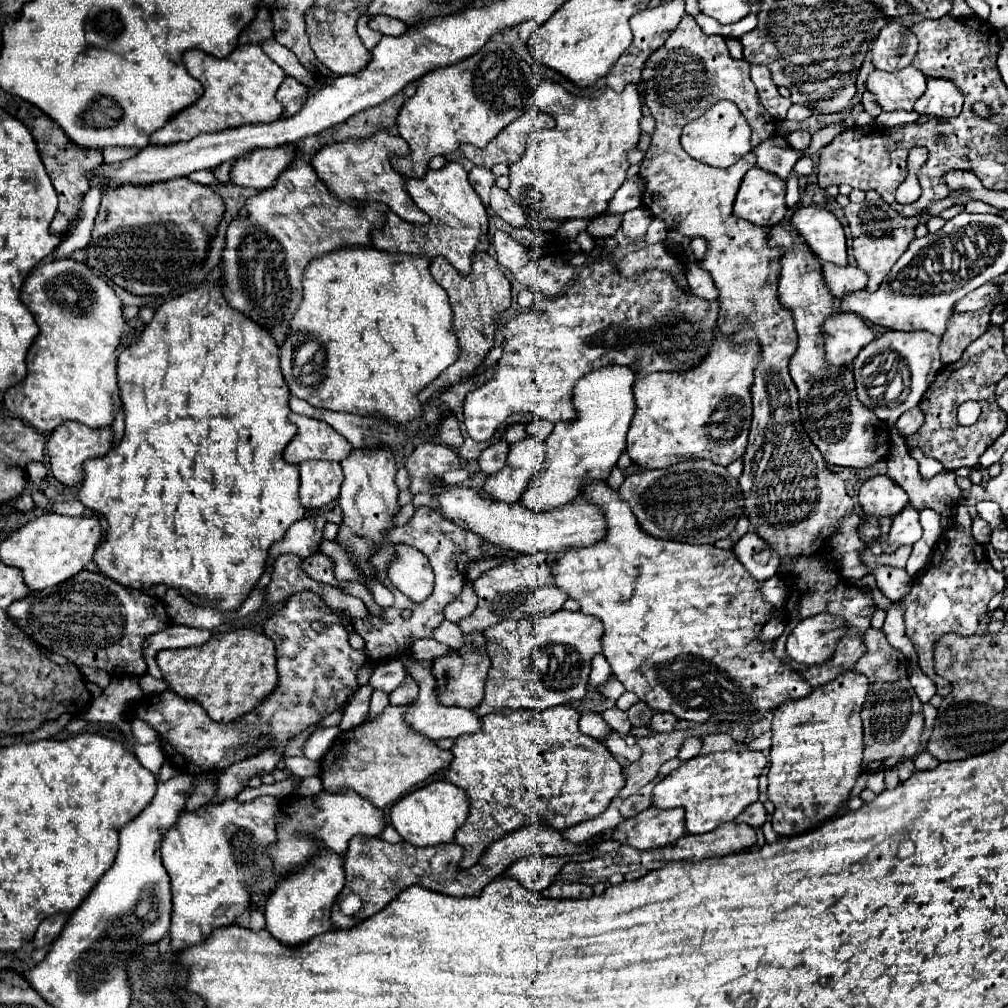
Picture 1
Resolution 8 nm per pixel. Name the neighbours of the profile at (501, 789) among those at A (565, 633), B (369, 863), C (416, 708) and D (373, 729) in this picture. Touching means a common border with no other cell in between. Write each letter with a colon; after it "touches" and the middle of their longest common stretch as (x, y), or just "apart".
A: touches (528, 708)
B: touches (496, 841)
C: touches (474, 732)
D: touches (451, 760)

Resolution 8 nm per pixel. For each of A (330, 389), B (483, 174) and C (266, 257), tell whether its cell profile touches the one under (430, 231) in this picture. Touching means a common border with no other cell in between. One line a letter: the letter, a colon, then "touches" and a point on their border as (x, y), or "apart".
A: touches (401, 253)
B: touches (475, 191)
C: touches (377, 228)

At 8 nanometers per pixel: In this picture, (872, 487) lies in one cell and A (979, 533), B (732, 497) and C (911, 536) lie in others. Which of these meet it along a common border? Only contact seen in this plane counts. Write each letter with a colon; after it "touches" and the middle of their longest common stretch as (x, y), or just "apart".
A: apart
B: apart
C: touches (901, 509)

